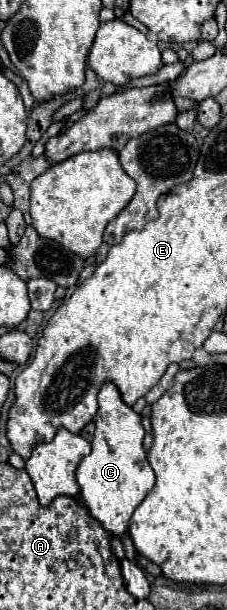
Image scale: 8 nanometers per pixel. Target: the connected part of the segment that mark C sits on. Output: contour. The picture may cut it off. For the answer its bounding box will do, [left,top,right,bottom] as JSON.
[76,382,156,536]

